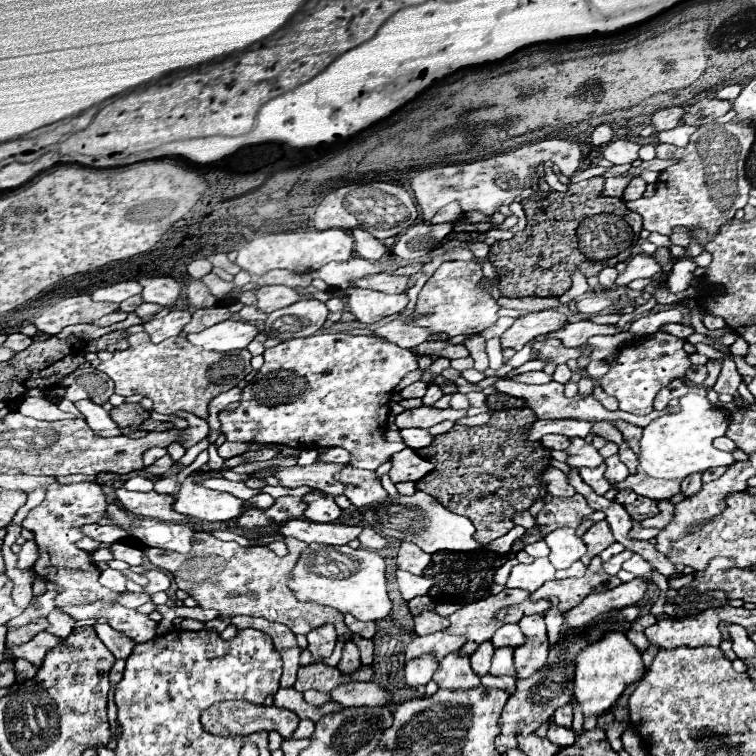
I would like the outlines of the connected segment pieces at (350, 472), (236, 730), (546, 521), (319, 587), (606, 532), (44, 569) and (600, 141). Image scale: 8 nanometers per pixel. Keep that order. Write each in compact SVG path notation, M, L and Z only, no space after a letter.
M347 464L341 472L335 474L335 478L345 484L345 496L359 508L387 500L387 492L381 486L377 472L373 470L361 470Z
M217 702L201 714L201 726L205 728L205 732L217 734L217 736L233 736L233 738L247 736L247 734L257 732L257 730L267 730L267 732L275 730L283 738L293 738L297 724L299 724L299 718L291 710L277 708L277 706L265 708L265 706L249 704L249 702Z
M575 494L570 498L551 498L551 502L545 504L545 510L537 516L539 526L571 526L577 528L583 520L583 516L589 516L593 508L585 502L581 494Z
M309 544L305 554L289 578L289 588L301 602L317 602L331 606L343 614L353 614L357 620L381 620L391 610L391 600L385 586L385 560L365 548Z
M601 520L601 522L595 522L583 536L583 542L587 546L587 554L581 558L583 564L589 564L593 556L597 556L599 552L603 552L607 546L611 546L615 542L613 534L611 534L611 528L607 524L607 520Z
M83 482L83 484L51 484L47 486L45 500L29 510L23 528L31 530L35 536L35 542L39 546L39 560L35 562L33 570L43 576L45 580L51 580L59 586L59 596L55 598L57 608L67 612L69 616L83 620L83 618L107 618L109 626L117 632L123 632L133 642L141 644L145 640L151 640L157 636L157 622L153 622L147 614L139 614L137 610L129 610L119 606L115 600L119 594L113 594L111 590L103 588L99 584L99 568L91 562L91 554L83 552L75 546L81 534L81 526L95 524L105 514L107 498L97 482Z
M607 124L597 126L597 128L593 130L593 134L591 134L591 142L593 142L595 146L603 146L603 144L607 144L607 142L611 142L611 140L613 140L613 128L607 126Z

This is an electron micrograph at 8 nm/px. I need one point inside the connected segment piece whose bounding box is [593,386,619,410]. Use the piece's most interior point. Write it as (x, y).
(610, 403)

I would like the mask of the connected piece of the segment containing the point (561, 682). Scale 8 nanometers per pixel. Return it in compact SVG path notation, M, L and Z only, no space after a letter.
M621 616L621 622L601 622L597 624L595 628L591 628L591 632L587 636L579 636L579 634L573 634L565 640L561 640L557 646L549 648L549 658L547 658L547 664L537 670L531 678L525 678L525 680L517 680L517 690L515 694L507 700L505 708L503 708L503 714L501 714L501 734L497 738L497 746L501 750L507 750L507 748L513 748L517 744L517 736L519 734L533 734L541 724L545 724L553 712L559 708L559 706L565 706L569 702L569 696L573 694L573 672L575 672L575 666L573 666L573 660L577 656L577 652L581 648L585 648L587 644L591 642L597 642L599 638L603 638L605 632L609 630L621 630L621 632L627 632L629 630L629 622L623 620Z

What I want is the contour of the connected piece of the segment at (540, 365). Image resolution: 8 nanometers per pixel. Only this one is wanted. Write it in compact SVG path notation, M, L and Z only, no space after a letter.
M530 360L529 362L526 362L525 364L521 365L519 368L512 370L507 376L505 376L505 378L511 379L513 376L517 374L521 374L523 372L528 371L542 371L545 365L546 362L543 360Z

